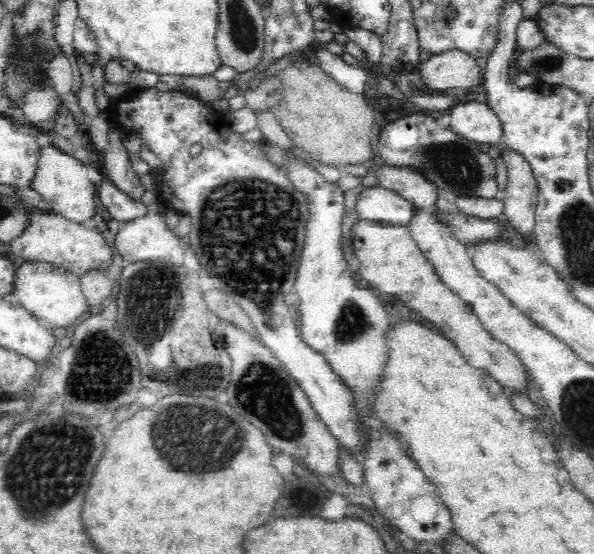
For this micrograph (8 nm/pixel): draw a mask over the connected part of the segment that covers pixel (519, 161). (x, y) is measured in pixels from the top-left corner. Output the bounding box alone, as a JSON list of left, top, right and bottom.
[501,146,538,237]

